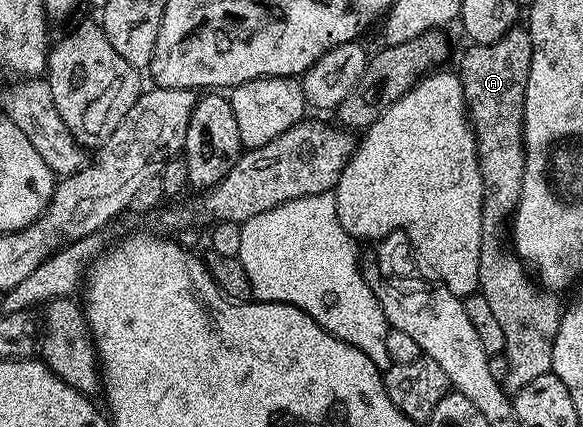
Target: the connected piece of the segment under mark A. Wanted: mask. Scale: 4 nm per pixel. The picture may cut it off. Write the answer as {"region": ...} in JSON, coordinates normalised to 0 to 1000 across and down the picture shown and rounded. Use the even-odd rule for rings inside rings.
{"region":[[[887,59],[854,96],[820,101],[804,112],[789,138],[786,173],[803,241],[810,307],[816,314],[816,356],[830,436],[820,681],[834,696],[854,761],[861,761],[863,827],[871,838],[868,892],[861,904],[866,916],[883,920],[909,902],[909,892],[945,871],[950,789],[957,789],[964,735],[964,710],[954,703],[959,698],[925,670],[907,628],[868,576],[868,525],[895,452],[899,230],[913,98],[904,61]]]}

